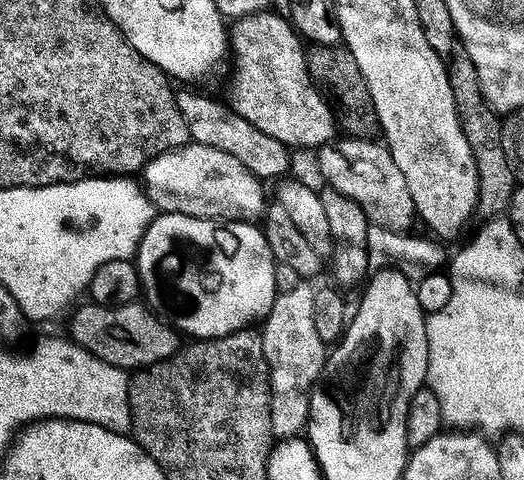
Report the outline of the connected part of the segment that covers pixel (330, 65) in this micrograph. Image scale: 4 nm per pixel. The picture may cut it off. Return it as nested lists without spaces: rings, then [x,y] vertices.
[[[342,45],[315,48],[308,57],[308,72],[321,92],[337,103],[340,114],[339,126],[351,139],[379,142],[383,136],[377,111],[369,96],[368,86],[358,69],[351,50]]]

